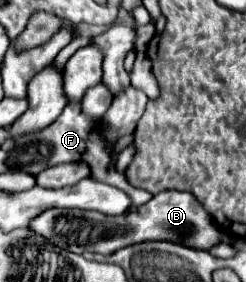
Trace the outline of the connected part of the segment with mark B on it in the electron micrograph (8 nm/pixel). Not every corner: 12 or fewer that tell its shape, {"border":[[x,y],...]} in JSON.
{"border":[[162,191],[122,215],[50,209],[30,229],[66,251],[110,255],[166,239],[222,239],[186,191]]}

